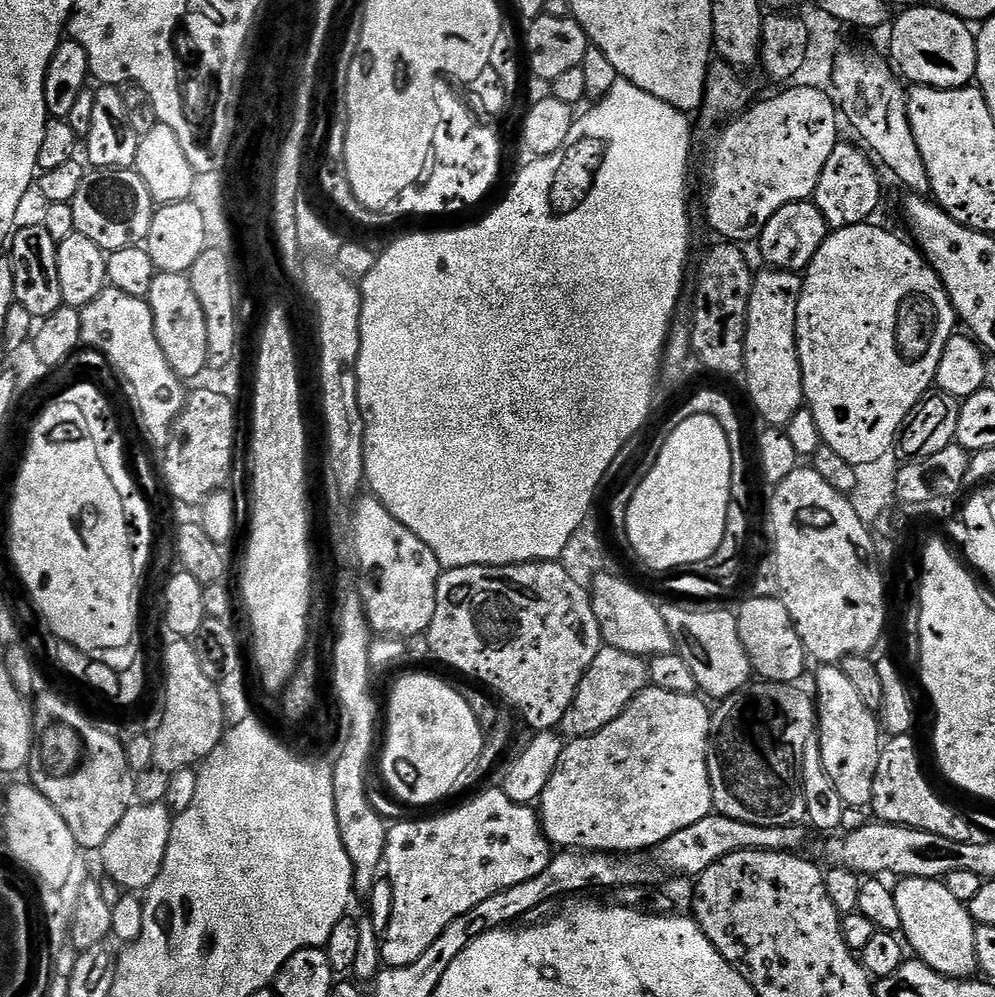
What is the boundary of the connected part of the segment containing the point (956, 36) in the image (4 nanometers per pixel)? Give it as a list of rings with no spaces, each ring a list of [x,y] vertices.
[[[934,5],[903,9],[890,32],[891,59],[899,73],[919,87],[956,89],[975,81],[977,44],[967,21]]]

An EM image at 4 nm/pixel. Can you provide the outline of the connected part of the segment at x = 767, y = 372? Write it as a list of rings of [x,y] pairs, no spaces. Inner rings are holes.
[[[765,267],[764,272],[757,271],[752,281],[750,294],[750,310],[746,322],[746,358],[742,380],[748,383],[748,396],[756,407],[756,412],[768,426],[787,426],[790,418],[805,407],[804,383],[802,382],[802,366],[798,358],[796,345],[796,315],[798,314],[798,298],[802,294],[803,279],[795,272],[787,272],[781,268]]]

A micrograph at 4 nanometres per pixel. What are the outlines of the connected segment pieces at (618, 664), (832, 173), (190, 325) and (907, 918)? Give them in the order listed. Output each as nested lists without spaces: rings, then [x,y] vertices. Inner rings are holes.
[[[607,646],[601,647],[598,658],[586,672],[580,686],[576,701],[572,703],[571,723],[576,723],[580,736],[593,736],[598,730],[610,726],[638,698],[643,688],[649,687],[649,661],[643,656],[635,656],[626,650]]]
[[[838,142],[834,150],[830,150],[830,158],[826,166],[822,166],[822,178],[818,178],[814,197],[816,208],[824,215],[829,229],[863,224],[875,217],[872,215],[880,204],[880,176],[875,167],[873,157],[863,147]]]
[[[161,271],[152,279],[146,298],[156,318],[158,337],[173,367],[183,377],[196,376],[208,363],[208,322],[203,302],[192,285],[191,275]]]
[[[906,876],[897,884],[900,885],[895,885],[894,891],[898,914],[902,914],[900,932],[907,947],[911,951],[913,948],[916,951],[913,953],[919,959],[943,976],[971,977],[978,968],[974,948],[977,923],[972,919],[968,906],[958,902],[958,898],[954,898],[950,890],[946,890],[943,879]]]

